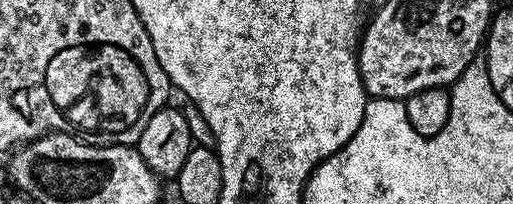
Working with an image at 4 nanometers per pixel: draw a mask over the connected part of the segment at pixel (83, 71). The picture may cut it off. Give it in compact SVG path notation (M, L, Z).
M91 41L75 45L79 49L57 51L57 57L49 67L47 91L53 93L53 103L61 103L63 109L99 105L99 131L91 133L95 133L97 143L102 147L109 147L119 143L121 123L127 123L129 129L139 125L155 85L151 85L143 63L135 55L135 49L101 47L99 43L91 45Z

